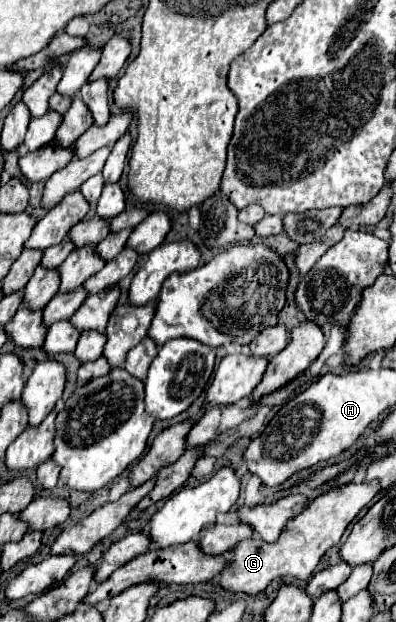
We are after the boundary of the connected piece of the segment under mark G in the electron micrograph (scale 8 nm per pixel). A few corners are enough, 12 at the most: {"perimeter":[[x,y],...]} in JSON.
{"perimeter":[[378,481],[320,493],[278,541],[254,537],[228,553],[214,581],[262,593],[274,579],[306,581]]}

